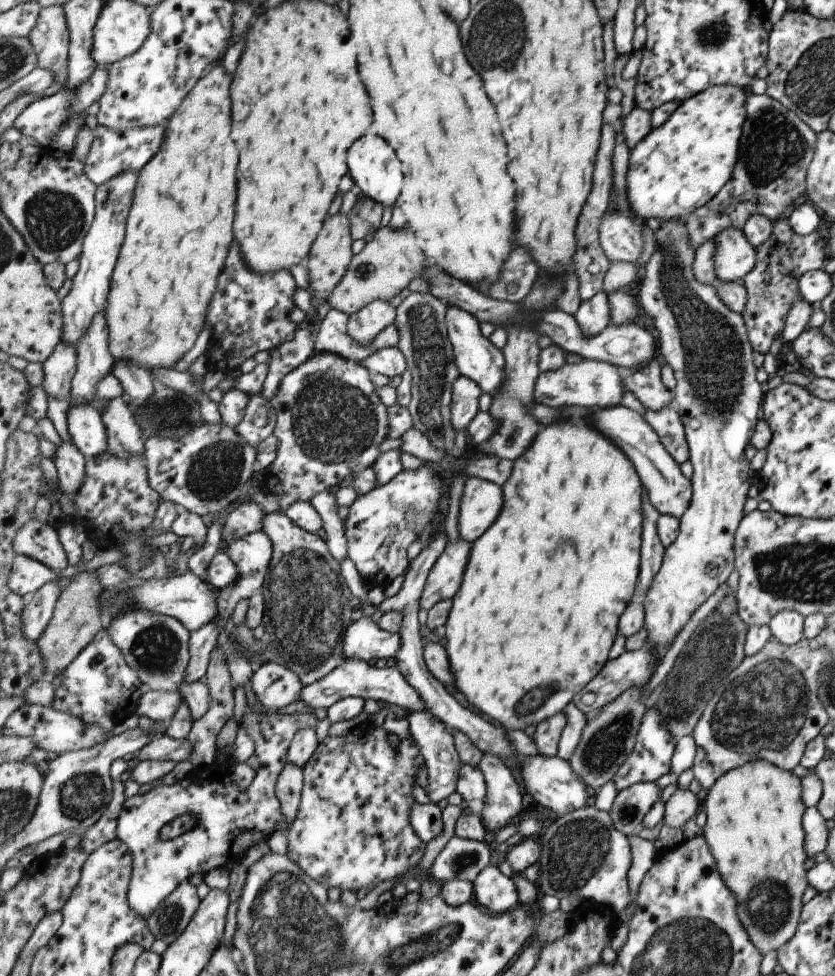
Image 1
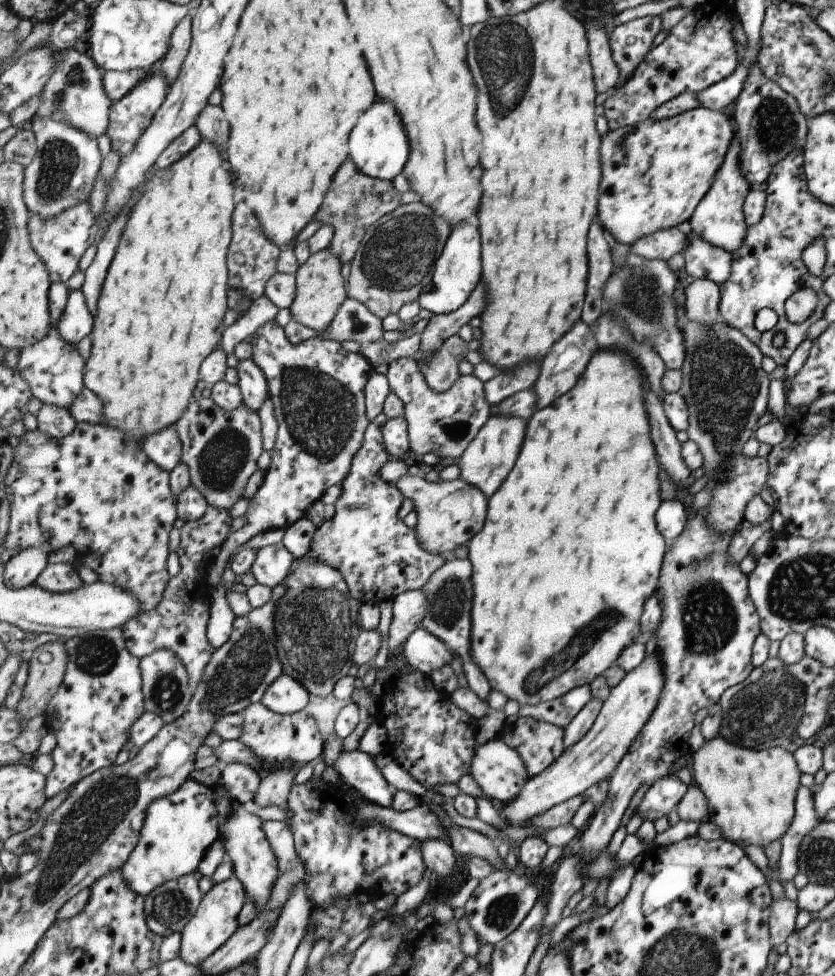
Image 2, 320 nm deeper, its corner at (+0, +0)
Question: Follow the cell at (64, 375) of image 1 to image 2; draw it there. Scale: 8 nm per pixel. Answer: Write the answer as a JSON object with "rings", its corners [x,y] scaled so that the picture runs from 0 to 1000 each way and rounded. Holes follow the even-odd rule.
{"rings":[[[99,296],[84,298],[81,308],[73,325],[72,341],[80,350],[97,350],[110,342],[113,322],[107,318]]]}

